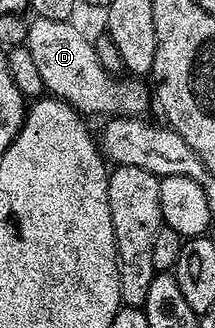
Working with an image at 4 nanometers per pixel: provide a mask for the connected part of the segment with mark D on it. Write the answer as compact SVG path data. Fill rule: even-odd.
M39 18L33 19L27 25L28 37L26 46L30 50L30 54L33 56L38 70L42 73L42 82L45 89L55 99L66 101L71 108L76 109L81 114L89 114L88 112L108 112L107 114L111 114L112 116L136 118L141 114L147 113L144 111L148 108L148 100L150 104L149 85L140 78L120 80L124 78L117 78L113 73L105 70L102 62L98 62L98 54L96 53L93 41L91 39L87 40L74 25L75 23L67 20L41 20Z

